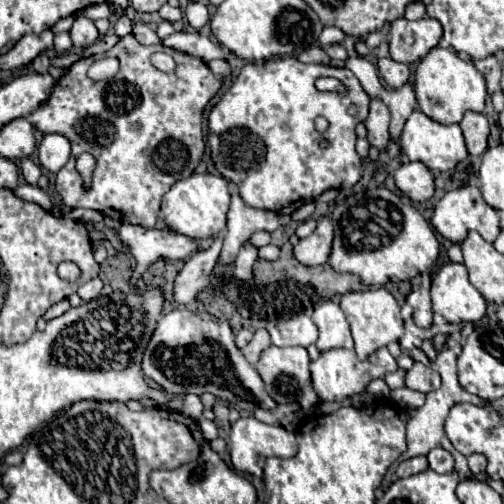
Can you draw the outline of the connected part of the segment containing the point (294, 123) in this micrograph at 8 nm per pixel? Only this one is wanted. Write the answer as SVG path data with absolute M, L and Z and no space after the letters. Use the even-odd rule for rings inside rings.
M296 58L248 62L208 118L214 166L238 186L248 206L292 214L302 204L314 202L324 190L352 188L362 178L362 160L354 148L354 128L366 120L368 108L370 96L348 68L302 64ZM318 76L342 80L348 86L348 94L316 92L314 82ZM316 116L328 120L324 134L314 128ZM322 138L328 142L326 148L318 144Z

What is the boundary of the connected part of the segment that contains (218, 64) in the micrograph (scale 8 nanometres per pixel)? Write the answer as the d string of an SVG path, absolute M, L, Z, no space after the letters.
M210 60L208 62L208 68L216 74L216 76L230 76L232 74L232 68L226 60Z

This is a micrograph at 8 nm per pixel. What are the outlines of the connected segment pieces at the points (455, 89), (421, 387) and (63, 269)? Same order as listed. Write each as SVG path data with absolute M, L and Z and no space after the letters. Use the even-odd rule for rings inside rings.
M432 48L428 56L420 60L416 68L414 88L420 110L440 124L456 124L468 110L484 112L484 100L486 100L484 76L474 68L474 64L460 60L448 48Z
M414 362L414 366L406 372L406 386L428 394L428 392L440 388L440 374L436 370L432 370L430 366Z
M64 261L58 266L58 274L62 279L73 282L73 279L77 279L80 276L78 266L70 261ZM78 272L78 275L77 275Z

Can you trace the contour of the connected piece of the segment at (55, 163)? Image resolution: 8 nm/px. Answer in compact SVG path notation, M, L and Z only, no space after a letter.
M44 134L44 140L38 146L38 154L44 170L56 174L70 158L70 142L62 134Z

